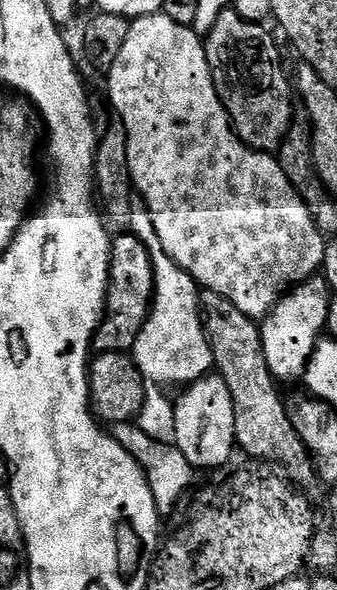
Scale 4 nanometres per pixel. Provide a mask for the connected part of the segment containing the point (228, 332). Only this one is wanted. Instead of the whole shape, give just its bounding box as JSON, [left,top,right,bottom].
[200,292,319,491]

